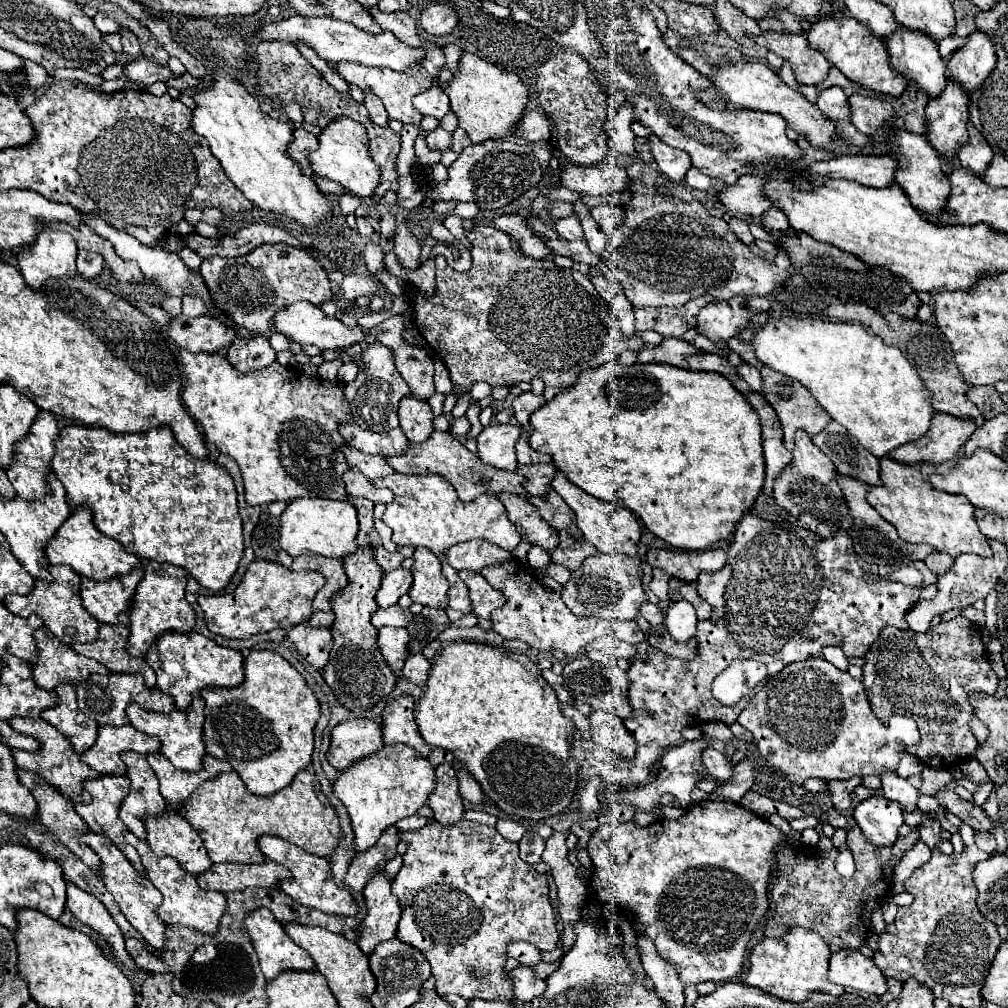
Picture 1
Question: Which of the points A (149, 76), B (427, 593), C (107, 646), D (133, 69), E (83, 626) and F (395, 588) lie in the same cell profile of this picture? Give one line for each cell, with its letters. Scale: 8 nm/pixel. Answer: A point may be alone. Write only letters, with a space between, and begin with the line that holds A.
A D
B
C
E
F

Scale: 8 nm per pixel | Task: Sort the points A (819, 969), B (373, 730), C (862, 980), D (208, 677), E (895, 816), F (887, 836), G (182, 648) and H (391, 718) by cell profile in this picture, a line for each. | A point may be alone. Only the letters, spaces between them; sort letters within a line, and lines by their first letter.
A
B
C
D G
E F
H

